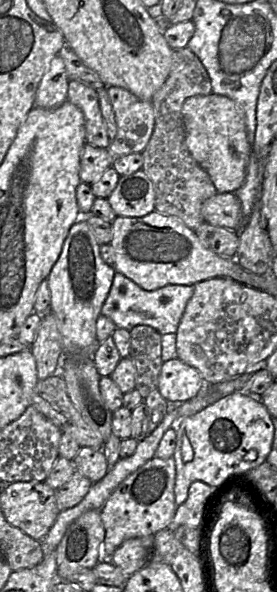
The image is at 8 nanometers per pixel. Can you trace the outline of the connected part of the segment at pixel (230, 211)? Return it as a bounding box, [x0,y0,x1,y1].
[201,193,244,231]

